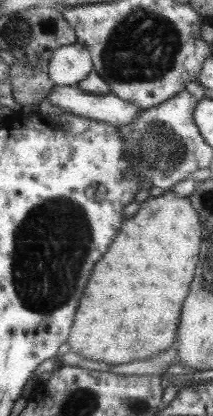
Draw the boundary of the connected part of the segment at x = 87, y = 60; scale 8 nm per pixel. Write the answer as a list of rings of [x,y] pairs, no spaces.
[[[78,41],[59,47],[50,60],[47,72],[56,86],[78,86],[94,69],[92,54]]]

